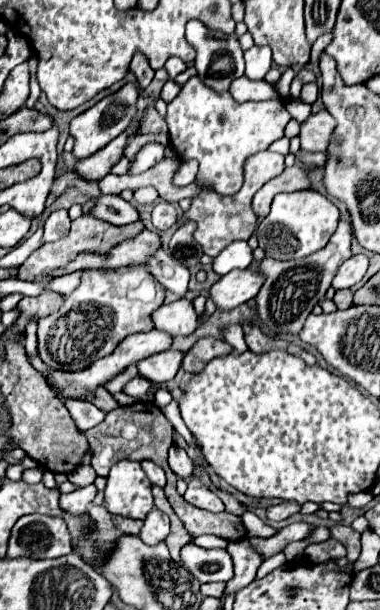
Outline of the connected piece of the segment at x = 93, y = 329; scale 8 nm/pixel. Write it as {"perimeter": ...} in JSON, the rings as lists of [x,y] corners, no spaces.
{"perimeter":[[[142,265],[122,267],[108,275],[98,271],[84,271],[82,283],[74,289],[74,293],[66,295],[64,305],[56,313],[38,321],[38,355],[50,369],[84,369],[92,361],[112,353],[112,349],[116,349],[116,345],[126,335],[154,329],[150,315],[162,305],[162,301],[164,287]]]}

